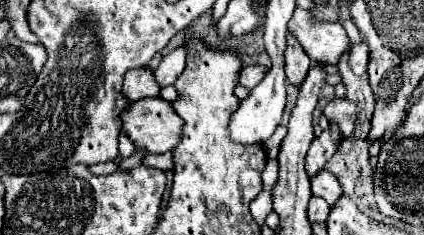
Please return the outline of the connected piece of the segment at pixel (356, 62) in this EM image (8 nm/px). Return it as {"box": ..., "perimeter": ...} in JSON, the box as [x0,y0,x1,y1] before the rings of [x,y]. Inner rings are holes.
{"box":[349,42,369,76],"perimeter":[[[365,42],[361,44],[355,44],[349,52],[349,64],[351,64],[351,70],[361,76],[367,72],[367,64],[369,64],[369,48]]]}

